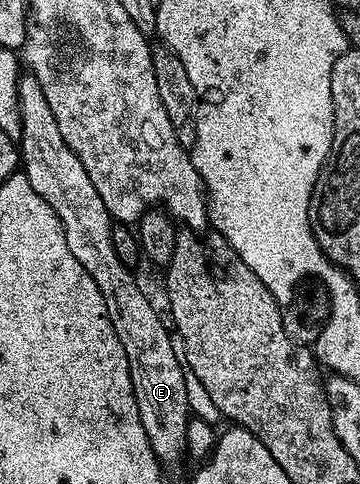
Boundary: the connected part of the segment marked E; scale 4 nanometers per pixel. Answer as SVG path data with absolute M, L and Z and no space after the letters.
M30 73L20 74L18 93L21 109L21 137L17 142L21 148L22 174L27 176L29 185L33 185L33 190L49 204L53 213L57 213L65 229L65 241L69 244L69 253L73 253L73 257L81 261L85 273L93 277L93 285L101 289L105 297L107 316L109 321L113 321L117 341L121 341L121 349L125 349L125 357L129 361L137 409L141 413L141 425L145 425L149 445L160 464L175 463L179 458L187 455L185 433L191 410L189 397L185 393L185 364L177 357L177 353L173 353L172 332L165 319L165 324L163 324L163 319L159 316L158 309L151 304L150 297L139 288L139 283L135 280L136 272L130 267L121 265L121 257L117 257L117 252L113 250L111 236L113 220L109 209L105 209L105 201L101 201L93 181L89 181L89 173L85 173L85 165L81 165L81 157L77 157L77 153L73 153L73 149L65 143L65 137L61 137L61 129L57 127L57 117L53 117L53 109L49 109L49 101L45 101L45 92L37 83L37 77L33 77Z

